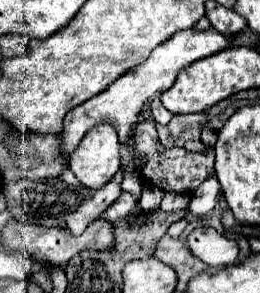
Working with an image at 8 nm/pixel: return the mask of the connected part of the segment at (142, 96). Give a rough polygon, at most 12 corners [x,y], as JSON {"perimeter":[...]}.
{"perimeter":[[183,30],[63,120],[65,160],[85,132],[111,124],[125,142],[143,104],[195,60],[231,44]]}

